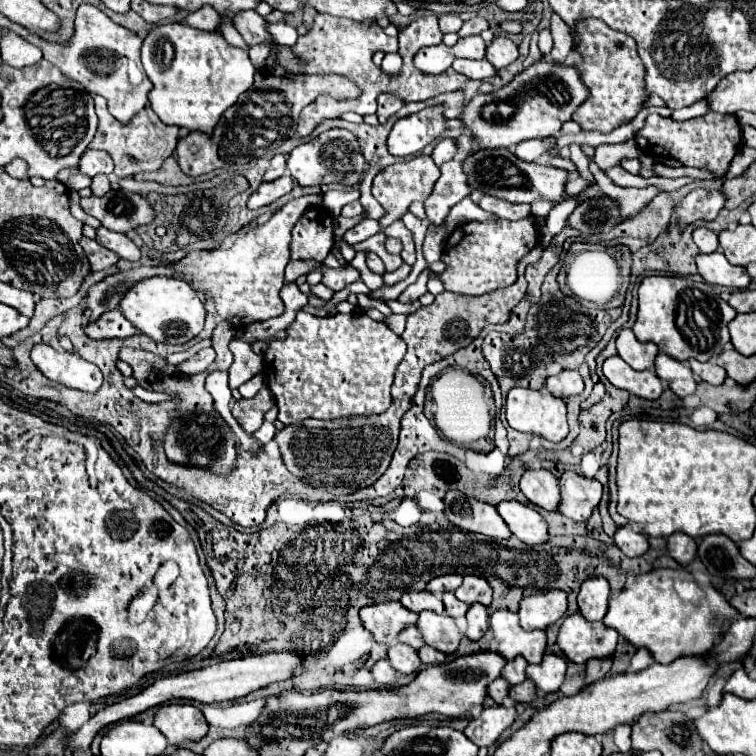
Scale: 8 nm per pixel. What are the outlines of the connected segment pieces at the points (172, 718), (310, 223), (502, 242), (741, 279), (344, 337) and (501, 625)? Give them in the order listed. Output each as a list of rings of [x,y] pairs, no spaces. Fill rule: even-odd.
[[[163,704],[157,710],[153,724],[175,748],[199,740],[209,730],[203,712],[193,704]]]
[[[305,212],[293,226],[293,240],[291,240],[291,262],[295,260],[315,260],[323,262],[325,256],[331,252],[335,242],[333,224],[323,224],[315,218],[309,218]]]
[[[533,218],[517,222],[467,222],[459,226],[447,240],[441,260],[449,266],[441,276],[445,290],[457,294],[487,294],[499,288],[507,288],[517,280],[517,262],[537,244],[537,228]]]
[[[721,252],[711,254],[697,254],[697,272],[709,284],[721,284],[733,290],[743,290],[749,286],[751,276],[741,266],[733,266]]]
[[[301,310],[295,322],[287,328],[287,338],[273,340],[267,348],[267,356],[263,354],[263,374],[279,406],[277,418],[283,424],[295,424],[305,418],[331,420],[353,414],[381,414],[391,404],[389,388],[393,384],[395,370],[401,364],[405,352],[407,344],[401,336],[393,334],[393,330],[385,322],[371,320],[363,312],[333,314],[319,318]]]
[[[497,610],[489,618],[491,630],[497,640],[497,652],[511,660],[515,656],[523,656],[527,662],[537,664],[541,662],[547,646],[547,636],[541,630],[525,632],[519,626],[519,618],[515,612],[509,610]]]

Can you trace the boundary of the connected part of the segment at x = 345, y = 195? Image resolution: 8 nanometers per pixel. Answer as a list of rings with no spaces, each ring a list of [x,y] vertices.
[[[329,190],[325,192],[325,208],[337,216],[341,212],[341,208],[347,204],[347,200],[357,200],[359,198],[359,190]]]

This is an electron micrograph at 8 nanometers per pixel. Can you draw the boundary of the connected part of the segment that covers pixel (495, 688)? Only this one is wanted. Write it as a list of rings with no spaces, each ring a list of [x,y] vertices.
[[[497,678],[495,682],[491,682],[491,684],[487,686],[487,694],[489,694],[497,704],[501,704],[501,702],[505,700],[507,690],[509,690],[509,682],[505,682],[503,678]]]

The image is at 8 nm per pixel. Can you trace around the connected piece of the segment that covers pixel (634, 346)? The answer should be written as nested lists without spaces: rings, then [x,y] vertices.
[[[623,328],[617,336],[617,354],[635,370],[647,370],[653,366],[657,346],[653,342],[639,342],[633,330]]]

